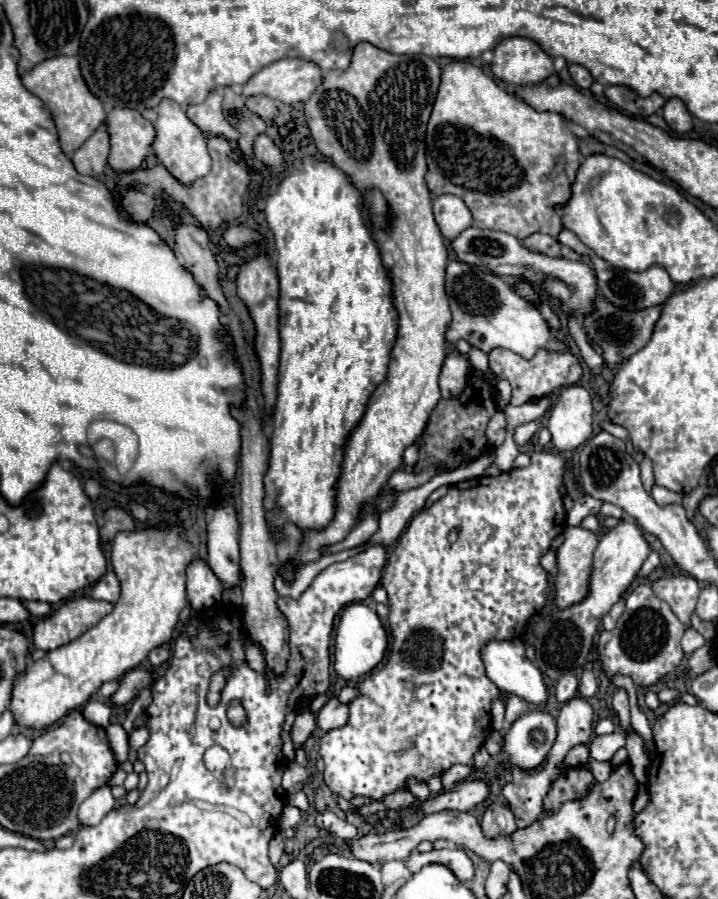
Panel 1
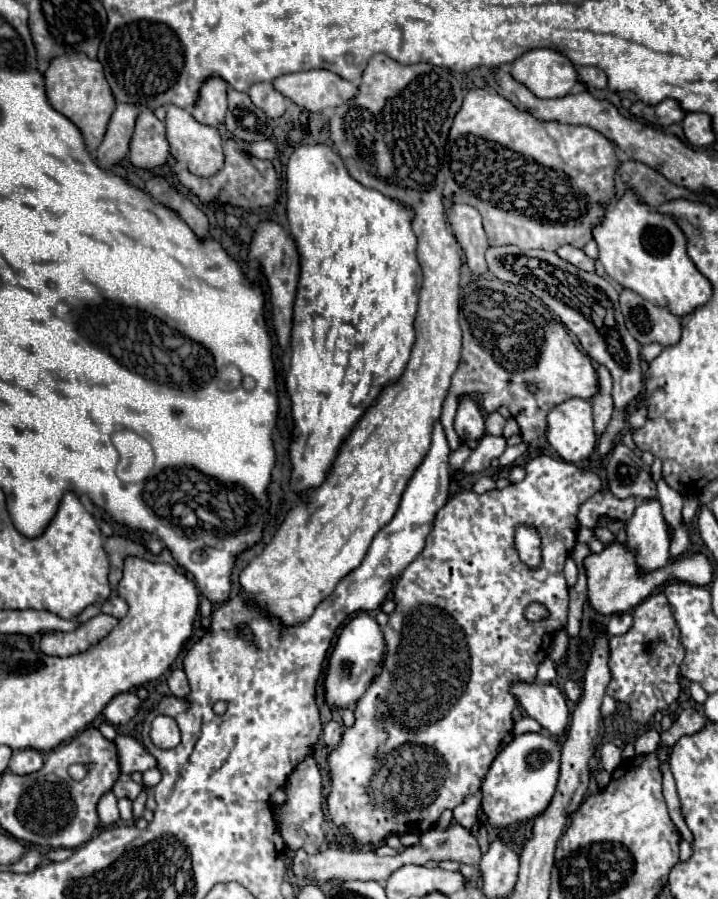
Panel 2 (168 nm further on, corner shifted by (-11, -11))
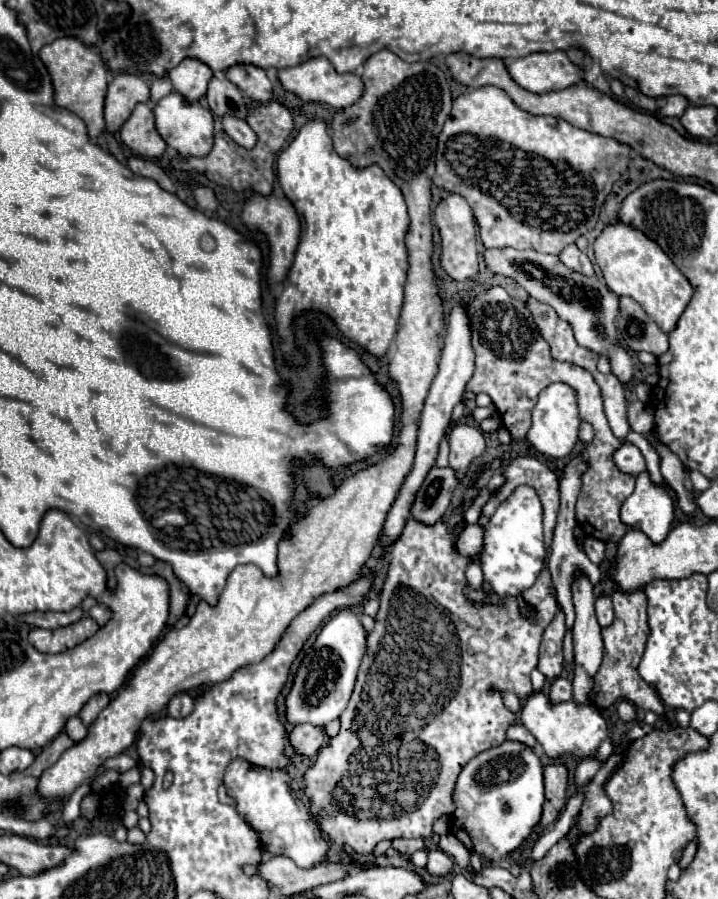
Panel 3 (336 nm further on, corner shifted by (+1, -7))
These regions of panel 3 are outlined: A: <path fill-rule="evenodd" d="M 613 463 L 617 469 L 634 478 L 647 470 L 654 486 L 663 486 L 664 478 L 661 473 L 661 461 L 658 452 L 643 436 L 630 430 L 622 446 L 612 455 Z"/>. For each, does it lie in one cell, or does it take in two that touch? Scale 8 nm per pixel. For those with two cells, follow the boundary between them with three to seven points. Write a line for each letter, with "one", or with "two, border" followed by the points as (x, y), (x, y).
A: two, border (624, 440), (631, 442), (641, 452), (645, 469)

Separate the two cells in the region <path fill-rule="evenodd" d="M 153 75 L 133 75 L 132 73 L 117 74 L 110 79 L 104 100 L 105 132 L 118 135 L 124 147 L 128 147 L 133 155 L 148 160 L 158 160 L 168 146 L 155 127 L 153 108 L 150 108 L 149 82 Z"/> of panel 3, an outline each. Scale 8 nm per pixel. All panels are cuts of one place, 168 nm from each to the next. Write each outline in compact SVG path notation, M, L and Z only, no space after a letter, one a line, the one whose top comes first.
M132 73L117 74L110 79L103 109L105 132L118 135L134 107L138 103L148 104L151 80L153 75Z
M138 103L134 107L130 118L120 128L118 138L133 155L148 160L158 160L168 149L156 130L153 108L147 103Z

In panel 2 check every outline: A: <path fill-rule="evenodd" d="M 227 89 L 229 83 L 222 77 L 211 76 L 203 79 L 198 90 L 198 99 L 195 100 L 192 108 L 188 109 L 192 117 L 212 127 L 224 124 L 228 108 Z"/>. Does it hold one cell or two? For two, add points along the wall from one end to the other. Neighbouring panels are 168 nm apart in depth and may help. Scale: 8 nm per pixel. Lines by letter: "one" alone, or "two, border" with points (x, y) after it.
A: one

